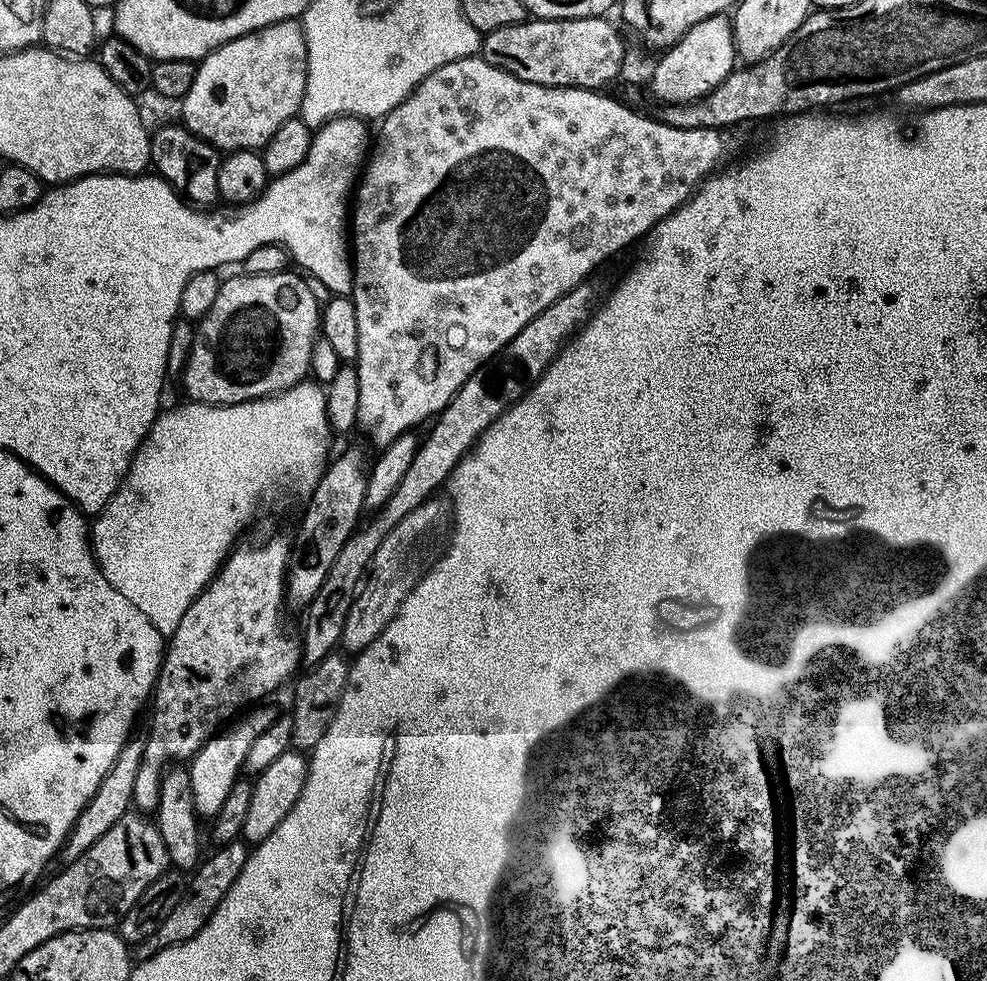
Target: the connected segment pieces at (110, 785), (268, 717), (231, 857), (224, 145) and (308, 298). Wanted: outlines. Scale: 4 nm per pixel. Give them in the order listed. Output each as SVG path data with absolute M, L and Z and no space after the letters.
M133 735L129 737L127 743L119 751L114 766L103 779L102 785L95 792L94 798L84 807L82 814L76 819L70 835L64 840L64 844L58 853L58 860L61 865L69 864L80 858L98 838L106 834L106 831L110 830L115 822L118 822L118 818L124 816L131 809L135 775L138 774L138 767L141 766L146 740L145 735Z
M264 706L253 707L256 709L249 716L241 715L233 719L227 727L210 737L192 757L188 773L197 817L211 818L218 814L218 810L222 810L230 790L236 785L237 780L241 779L246 754L250 754L250 746L254 746L258 734L262 734L266 726L270 726L276 720L277 709L260 707Z
M239 839L219 845L215 851L216 853L209 860L207 857L191 873L184 889L184 897L178 902L178 906L174 906L174 910L170 910L169 916L161 922L158 930L154 930L154 934L150 934L150 938L146 938L141 944L135 945L134 956L137 961L152 960L154 954L170 946L190 942L190 938L194 938L194 934L198 934L198 930L202 930L202 926L210 922L210 914L214 914L222 898L226 898L226 890L230 890L230 886L238 882L238 874L242 874L242 866L246 866L250 848L243 839Z
M294 19L262 26L218 46L196 64L194 86L182 100L182 123L218 150L262 150L278 126L299 113L307 77L303 23Z
M285 270L278 274L262 274L261 276L246 276L237 274L223 281L218 290L218 299L214 301L214 306L206 310L206 314L195 325L196 337L194 346L190 350L190 358L186 362L182 379L184 379L184 392L188 395L189 401L197 404L241 404L247 400L258 400L262 396L274 396L278 392L284 392L287 388L292 388L301 383L309 375L312 367L312 351L318 339L320 330L320 309L321 305L314 300L312 294L306 286L303 275L295 276L292 270Z

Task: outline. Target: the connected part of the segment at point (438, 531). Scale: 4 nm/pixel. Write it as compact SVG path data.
M430 499L406 514L406 518L402 518L402 522L398 522L398 526L394 526L386 538L382 538L382 546L374 550L374 558L370 558L354 602L350 602L346 626L342 626L340 648L345 653L358 654L373 644L382 630L386 630L386 626L399 614L402 602L414 590L414 586L444 555L454 524L454 508L447 499L439 499Z

